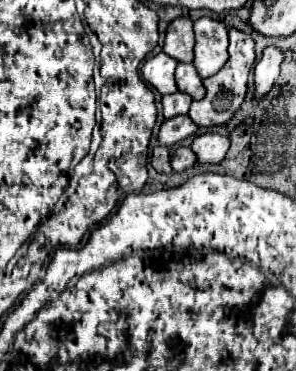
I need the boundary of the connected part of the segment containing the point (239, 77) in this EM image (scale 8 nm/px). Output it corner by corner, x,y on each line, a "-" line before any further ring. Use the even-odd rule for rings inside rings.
229,27
229,61
223,65
223,69
219,73
215,73
203,81
207,95
201,101
191,103
189,117
201,127
227,123
235,115
235,111
241,107
241,103
245,101
247,79
249,79
249,71
253,69
253,65
255,65
255,41
253,41
251,33

